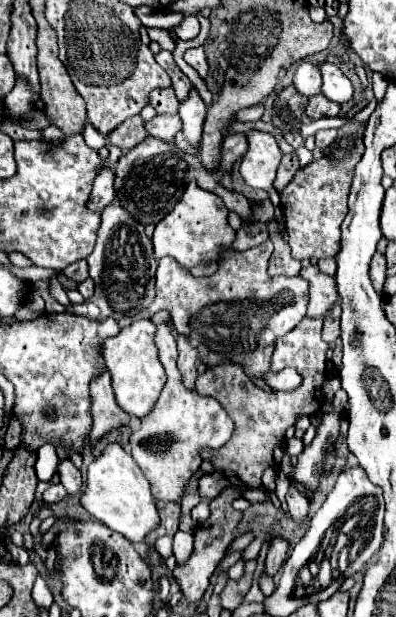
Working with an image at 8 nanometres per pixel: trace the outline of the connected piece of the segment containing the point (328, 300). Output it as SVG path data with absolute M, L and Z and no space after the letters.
M305 266L299 272L305 280L309 280L311 286L311 300L309 300L309 310L307 318L323 318L329 308L337 302L337 288L333 276L323 274L317 266Z

